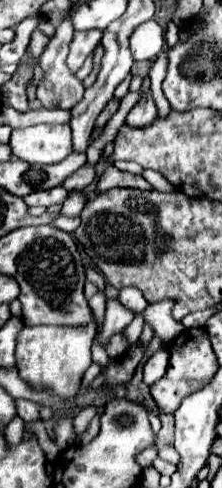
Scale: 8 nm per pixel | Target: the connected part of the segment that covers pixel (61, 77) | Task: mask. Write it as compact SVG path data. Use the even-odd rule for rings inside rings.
M66 18L52 36L50 44L46 46L44 54L40 56L42 66L42 80L36 90L36 98L42 102L44 108L72 108L76 102L82 100L84 84L78 80L66 66L68 44L74 36L74 26L70 18Z

